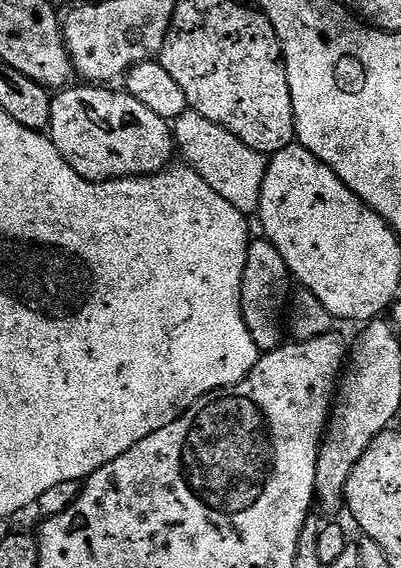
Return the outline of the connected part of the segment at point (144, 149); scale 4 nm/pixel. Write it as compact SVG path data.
M65 87L52 98L52 123L50 136L56 144L56 150L64 156L66 163L78 171L87 181L102 181L117 177L138 177L159 173L173 160L174 133L169 122L164 121L150 107L142 107L126 91L120 93L116 87L84 87L72 89Z

